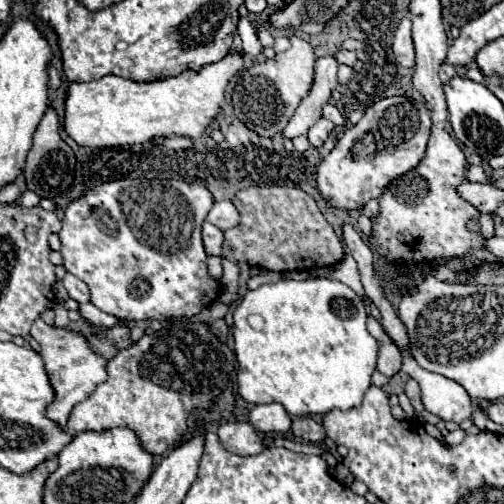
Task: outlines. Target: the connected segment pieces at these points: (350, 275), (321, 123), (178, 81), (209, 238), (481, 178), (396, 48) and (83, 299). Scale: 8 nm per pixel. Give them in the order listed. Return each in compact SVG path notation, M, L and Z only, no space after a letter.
M341 239L341 244L345 252L344 259L334 267L334 273L332 273L332 277L330 277L330 279L338 279L338 281L346 283L346 285L348 285L348 287L352 287L360 297L364 297L364 299L366 299L366 293L362 291L364 287L362 287L362 283L360 283L360 275L358 275L356 261L354 261L354 257L348 253L348 248L346 247L343 239Z
M318 119L318 121L310 127L310 131L308 131L310 143L312 143L314 147L322 147L324 141L326 141L326 137L328 137L328 133L330 133L332 129L334 129L334 123L332 123L332 121L328 121L328 119Z
M230 51L212 65L202 65L198 71L186 69L176 77L166 77L156 81L132 81L116 75L106 75L90 83L72 83L66 99L66 133L78 145L84 147L134 145L134 143L146 143L154 137L168 137L168 135L184 135L192 139L202 137L222 109L226 85L240 69L244 69L242 51Z
M206 221L202 225L202 239L204 239L204 247L206 247L208 255L220 255L224 235L222 235L222 231L216 225L212 225L212 223Z
M470 165L468 169L466 169L466 175L464 175L470 183L484 183L484 181L488 181L486 179L486 175L484 175L484 169L480 167L480 165Z
M402 19L396 33L394 33L394 43L392 43L392 51L396 55L396 61L402 67L414 67L414 43L412 43L412 23L408 19Z
M66 273L66 277L64 277L62 285L66 287L68 295L70 295L74 301L78 301L78 303L88 303L88 301L90 301L90 291L88 291L88 285L86 285L82 279L74 277L72 273Z

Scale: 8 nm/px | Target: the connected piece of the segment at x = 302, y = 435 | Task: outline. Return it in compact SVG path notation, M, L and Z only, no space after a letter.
M294 417L292 419L292 433L296 439L308 441L308 443L322 443L326 433L318 421L312 417Z

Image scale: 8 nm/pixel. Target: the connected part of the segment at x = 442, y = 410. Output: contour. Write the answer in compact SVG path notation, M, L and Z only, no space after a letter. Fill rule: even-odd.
M402 351L401 370L420 383L422 403L426 411L430 411L442 421L462 423L466 419L472 419L474 411L482 411L482 413L486 411L482 405L472 401L472 397L466 393L466 389L460 383L444 375L420 369L415 359L404 351Z

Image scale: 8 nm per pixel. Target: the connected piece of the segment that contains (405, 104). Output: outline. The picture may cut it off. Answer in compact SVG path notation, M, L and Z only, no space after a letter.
M386 97L370 105L364 117L346 129L336 147L318 167L318 191L336 211L360 211L368 199L378 199L394 179L416 169L432 133L430 111L424 101Z

